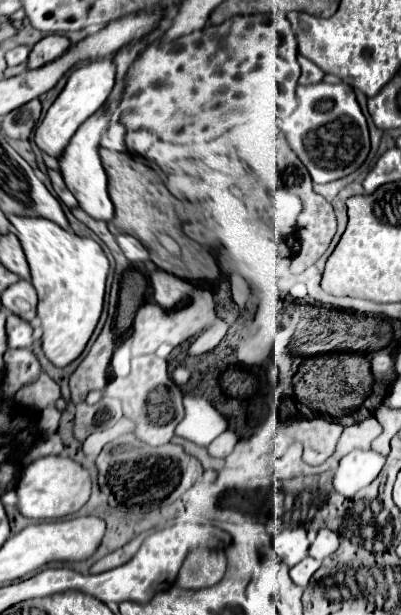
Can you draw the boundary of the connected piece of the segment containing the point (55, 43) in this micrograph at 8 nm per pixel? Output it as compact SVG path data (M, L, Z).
M47 36L43 38L41 42L37 42L29 54L29 60L27 60L27 68L29 70L37 70L57 58L61 58L61 54L65 54L69 48L69 40L65 36Z

